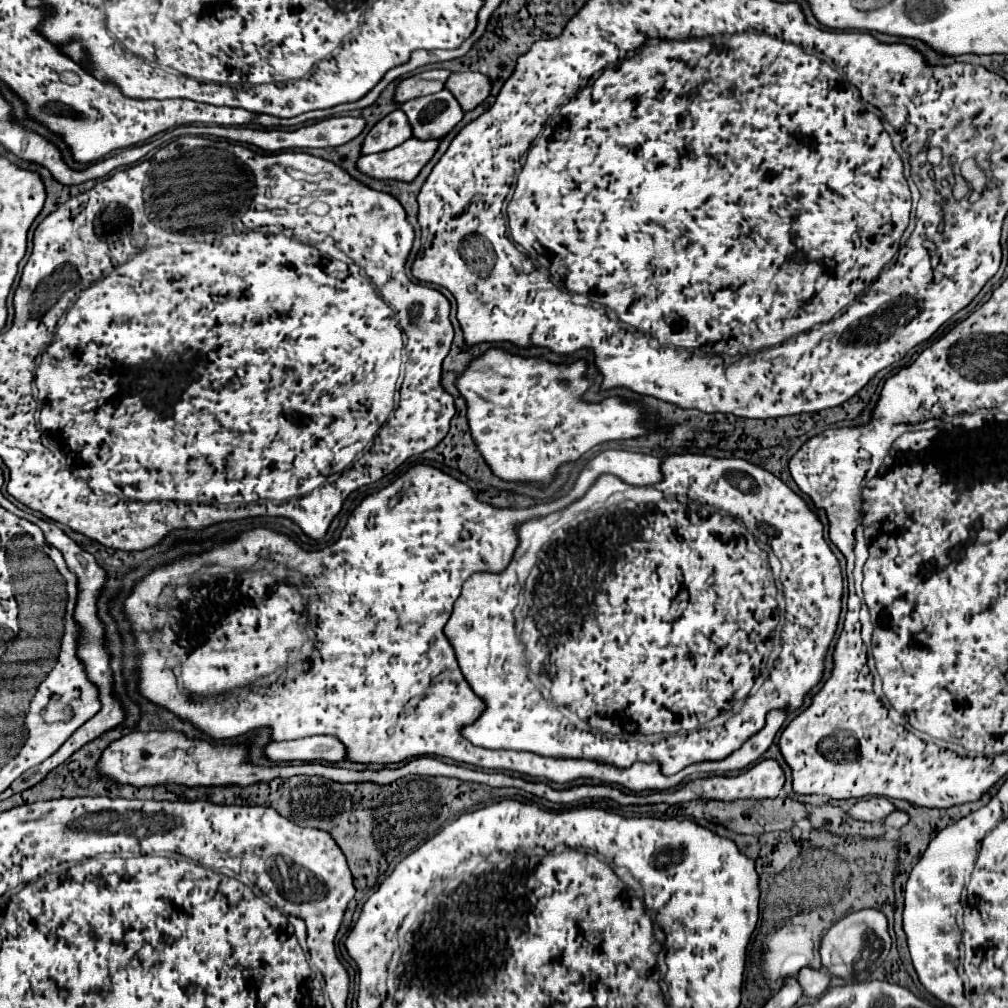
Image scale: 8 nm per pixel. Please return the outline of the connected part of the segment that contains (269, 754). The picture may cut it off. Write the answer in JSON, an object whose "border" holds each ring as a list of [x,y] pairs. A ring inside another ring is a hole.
{"border":[[[303,737],[295,741],[271,741],[265,747],[265,757],[273,763],[311,763],[311,761],[343,761],[343,743],[335,737]]]}

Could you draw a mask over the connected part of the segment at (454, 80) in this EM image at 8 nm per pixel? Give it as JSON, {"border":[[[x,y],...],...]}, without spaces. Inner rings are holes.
{"border":[[[453,73],[445,81],[445,89],[451,91],[451,95],[463,107],[463,111],[471,111],[487,99],[491,83],[481,73]]]}

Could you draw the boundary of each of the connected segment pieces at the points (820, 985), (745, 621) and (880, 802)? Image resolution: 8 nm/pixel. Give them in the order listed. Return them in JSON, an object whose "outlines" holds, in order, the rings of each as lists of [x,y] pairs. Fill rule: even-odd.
{"outlines":[[[[803,967],[803,969],[797,973],[795,979],[797,979],[797,983],[801,985],[803,995],[805,995],[805,997],[813,997],[813,999],[817,999],[819,995],[823,995],[825,989],[827,989],[827,985],[829,985],[829,975],[827,975],[823,969],[815,971],[815,969]]],[[[701,453],[667,455],[661,461],[661,473],[663,473],[663,479],[657,483],[659,491],[655,487],[634,487],[637,489],[635,490],[637,494],[639,488],[644,490],[644,500],[655,505],[623,501],[623,503],[611,505],[611,507],[609,495],[613,495],[617,491],[625,491],[628,485],[615,475],[609,475],[609,473],[599,475],[597,481],[587,489],[587,493],[581,499],[577,499],[575,503],[571,503],[561,511],[549,513],[545,517],[529,519],[527,523],[521,523],[515,527],[517,537],[519,537],[519,547],[517,547],[507,569],[503,569],[501,573],[481,571],[481,573],[471,575],[463,583],[463,591],[461,591],[459,599],[455,601],[455,609],[451,613],[449,623],[445,625],[445,635],[451,643],[451,647],[455,649],[459,667],[461,667],[467,683],[471,685],[475,695],[479,695],[485,703],[485,709],[477,717],[477,721],[473,721],[471,725],[465,725],[461,729],[461,735],[465,739],[469,739],[473,745],[485,747],[485,749],[531,751],[531,753],[537,753],[541,757],[553,757],[553,759],[587,759],[587,761],[595,761],[599,765],[613,765],[613,767],[621,767],[621,769],[631,767],[637,761],[643,761],[643,763],[655,761],[655,763],[659,763],[663,775],[675,775],[681,769],[685,769],[687,765],[703,763],[703,761],[721,761],[721,759],[729,757],[747,739],[751,739],[757,731],[761,731],[765,727],[765,715],[771,709],[785,709],[785,711],[799,709],[805,701],[805,695],[821,681],[823,671],[825,671],[825,655],[827,655],[827,649],[835,637],[837,621],[839,621],[839,613],[841,613],[843,575],[841,575],[841,567],[837,557],[833,555],[833,551],[829,549],[829,545],[823,539],[823,523],[821,523],[819,515],[815,511],[811,511],[809,505],[797,493],[793,493],[779,477],[775,477],[773,473],[769,473],[763,467],[759,467],[751,461],[745,461],[745,459],[735,459],[735,457],[721,459],[721,457],[713,457],[713,455],[701,455]],[[660,491],[665,493],[667,499],[661,499],[659,503],[656,503],[656,495],[660,495]],[[679,495],[687,495],[691,501],[687,505],[679,503],[675,499]],[[701,503],[707,503],[707,505],[715,507],[717,511],[707,507],[707,505],[701,505]],[[591,505],[592,509],[585,511]],[[759,543],[763,547],[771,549],[781,559],[781,565],[783,565],[781,581],[785,587],[787,611],[785,611],[785,625],[783,625],[783,633],[781,633],[781,641],[783,641],[781,657],[775,661],[775,669],[771,671],[769,679],[759,687],[759,691],[753,691],[755,679],[759,677],[759,673],[765,667],[769,653],[771,653],[771,647],[765,647],[765,643],[771,641],[773,633],[775,633],[775,621],[773,621],[775,581],[773,581],[773,573],[769,569],[769,553]],[[524,585],[525,607],[523,609],[529,609],[529,615],[527,615],[521,639],[527,647],[547,647],[551,651],[551,657],[549,657],[551,659],[551,673],[547,673],[547,677],[551,679],[551,683],[555,683],[555,685],[551,685],[553,701],[545,701],[543,695],[535,689],[535,685],[527,679],[529,669],[527,669],[527,663],[523,657],[523,647],[521,647],[519,637],[515,633],[513,611],[518,604],[519,593]],[[559,707],[569,709],[581,721],[589,721],[589,731],[581,731],[581,729],[575,729],[573,725],[569,725],[569,721],[563,717],[563,713],[559,713]],[[721,715],[725,715],[725,719],[719,725],[711,723],[713,719],[717,719]],[[623,735],[641,735],[641,737],[619,739]]],[[[871,797],[871,799],[861,799],[855,805],[847,809],[847,815],[859,821],[881,821],[885,819],[895,807],[883,799],[883,797]]]]}

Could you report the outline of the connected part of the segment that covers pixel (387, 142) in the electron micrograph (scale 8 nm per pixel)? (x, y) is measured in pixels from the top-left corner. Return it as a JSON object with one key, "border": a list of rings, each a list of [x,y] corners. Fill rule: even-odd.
{"border":[[[395,109],[393,113],[385,115],[381,121],[377,121],[371,131],[365,135],[363,145],[361,145],[361,153],[381,153],[381,151],[389,151],[397,145],[401,145],[403,141],[407,141],[411,137],[411,125],[407,123],[407,117],[403,115],[401,109]]]}

